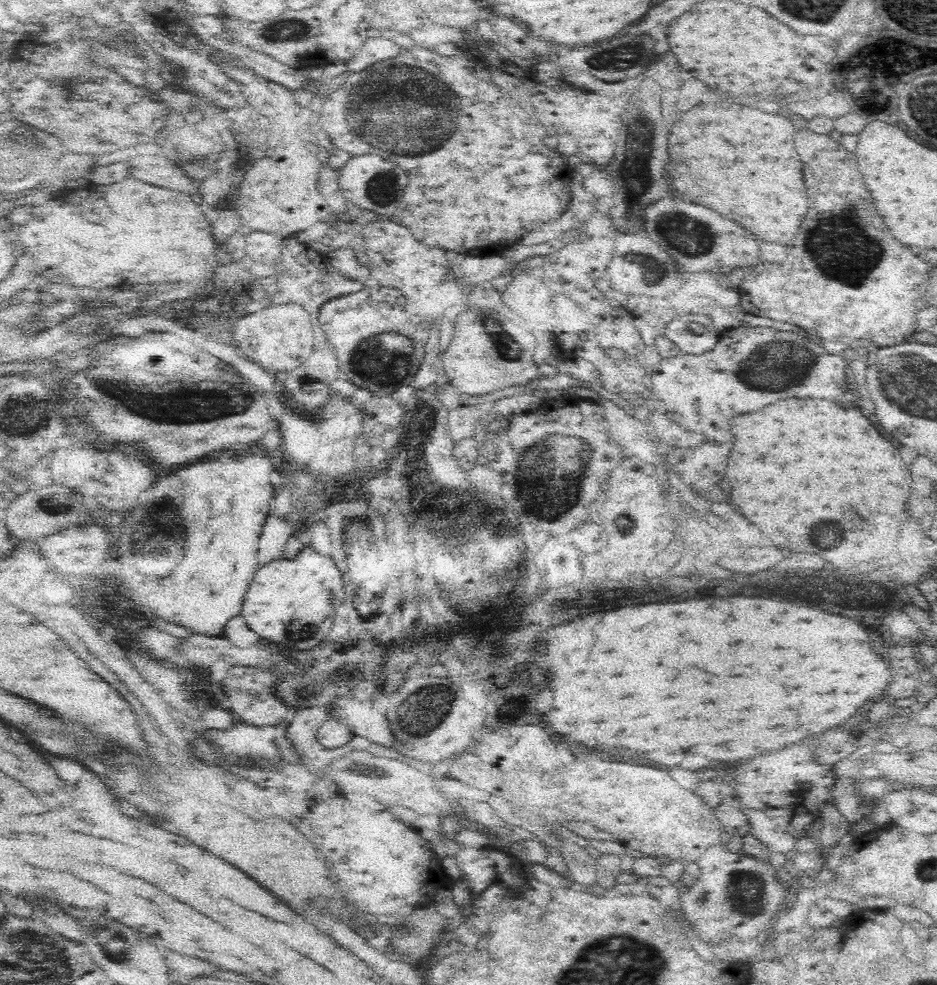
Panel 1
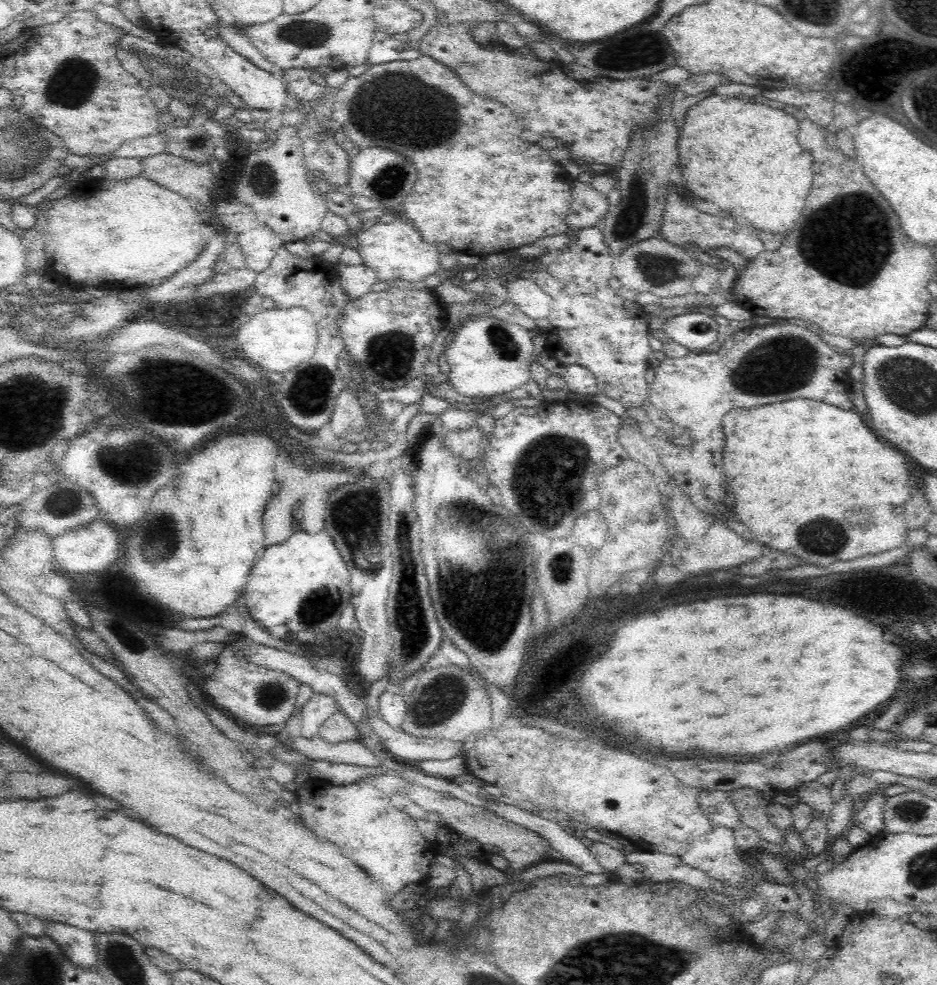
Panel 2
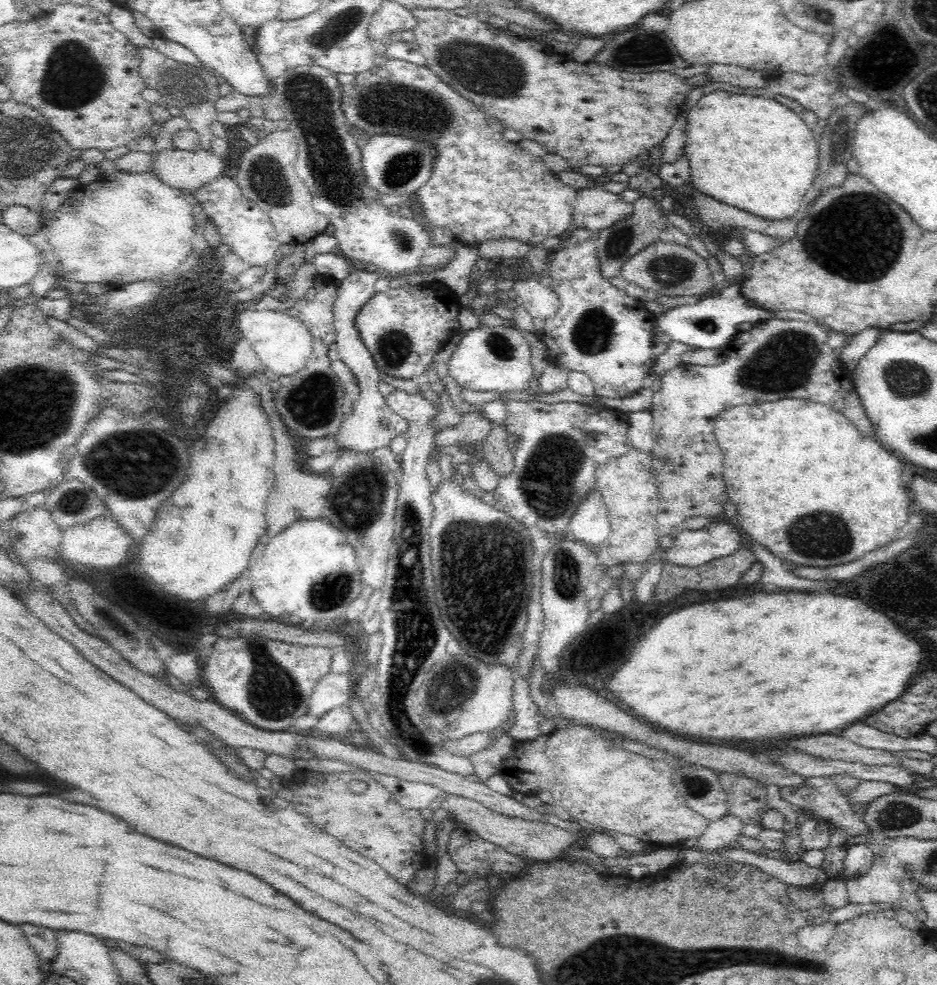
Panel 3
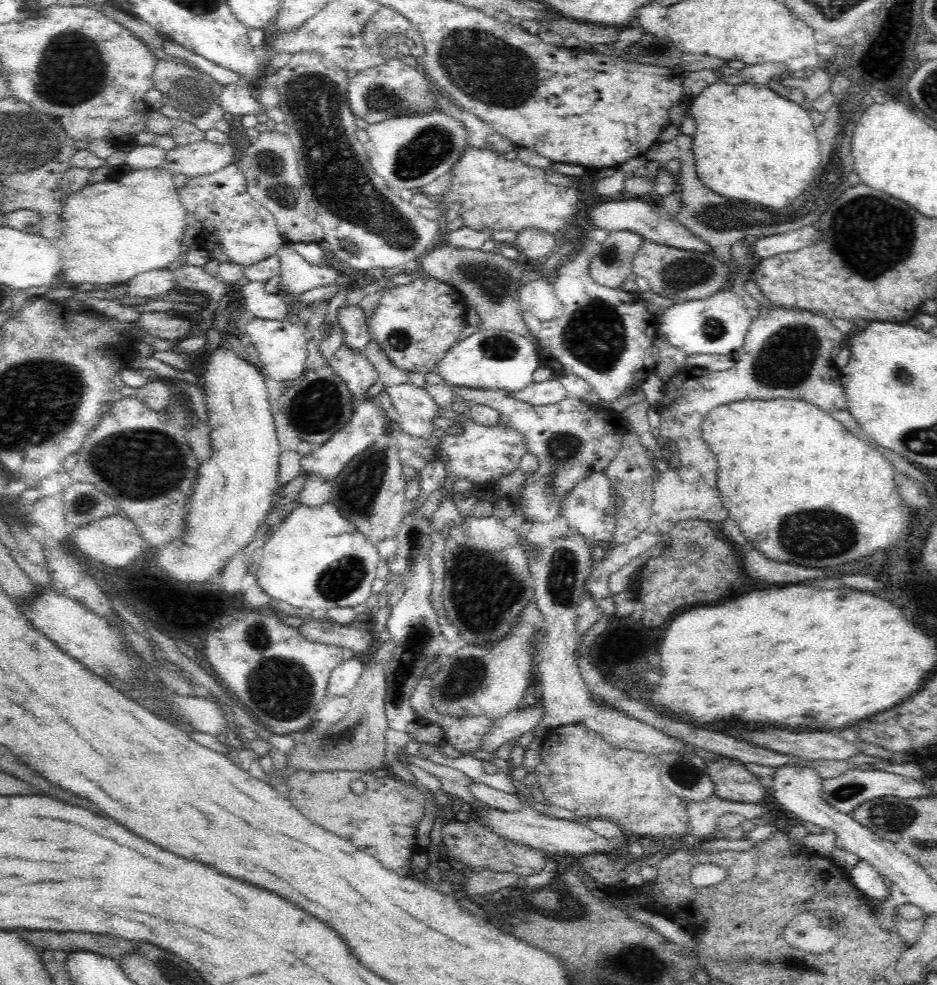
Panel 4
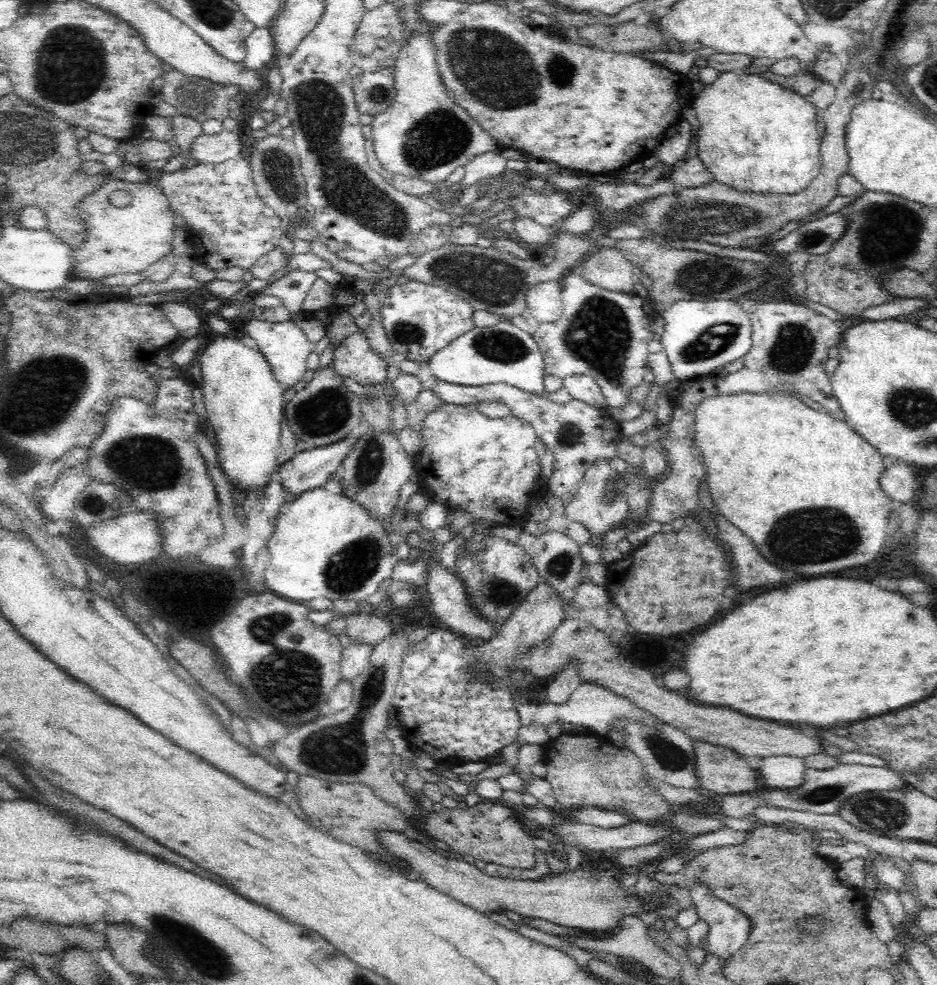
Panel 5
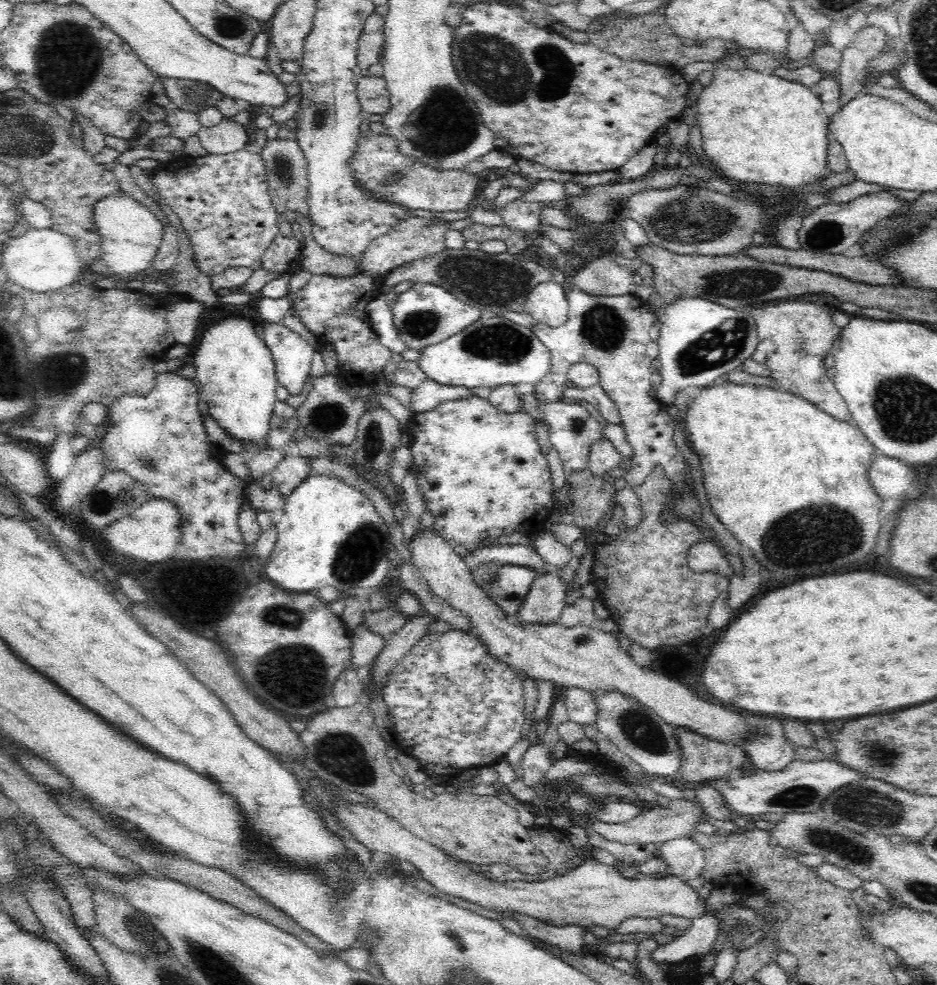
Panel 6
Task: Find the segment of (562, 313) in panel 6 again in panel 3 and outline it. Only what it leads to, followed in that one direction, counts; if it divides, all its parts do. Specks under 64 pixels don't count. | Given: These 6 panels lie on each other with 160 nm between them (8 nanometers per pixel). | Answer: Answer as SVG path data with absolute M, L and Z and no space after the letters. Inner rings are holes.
M534 277L516 281L513 289L518 294L516 304L533 318L546 319L560 310L560 299L551 286L544 286Z

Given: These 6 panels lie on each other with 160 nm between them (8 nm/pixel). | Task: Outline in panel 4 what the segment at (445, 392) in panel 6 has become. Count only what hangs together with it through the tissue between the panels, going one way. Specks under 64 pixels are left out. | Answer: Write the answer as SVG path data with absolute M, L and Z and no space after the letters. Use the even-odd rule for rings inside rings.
M465 387L452 388L470 406L480 404L490 406L498 411L511 427L526 439L528 453L538 457L539 466L535 472L526 473L523 487L518 491L518 509L531 522L552 522L561 516L564 498L571 493L571 490L591 473L603 472L608 463L616 456L622 445L622 438L628 430L623 423L620 414L615 413L606 406L592 405L578 398L564 398L561 402L546 406L533 406L518 400L510 395L510 392L499 389L468 389Z

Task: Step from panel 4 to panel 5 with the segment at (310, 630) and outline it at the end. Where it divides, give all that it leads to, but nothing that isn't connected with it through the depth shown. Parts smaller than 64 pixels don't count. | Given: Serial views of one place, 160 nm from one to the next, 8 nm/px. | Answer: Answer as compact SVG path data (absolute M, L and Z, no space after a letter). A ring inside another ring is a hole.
M354 612L350 616L335 613L325 624L325 629L338 637L340 634L347 634L354 643L374 644L374 646L394 633L386 613L381 617L372 613L368 616L367 612Z

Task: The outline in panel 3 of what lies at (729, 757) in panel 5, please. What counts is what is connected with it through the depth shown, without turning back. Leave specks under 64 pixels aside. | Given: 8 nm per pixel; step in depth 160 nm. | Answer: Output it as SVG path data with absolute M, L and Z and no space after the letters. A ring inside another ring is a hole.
M719 773L719 781L728 795L728 812L743 820L744 824L761 824L762 816L771 807L765 784L736 773Z

